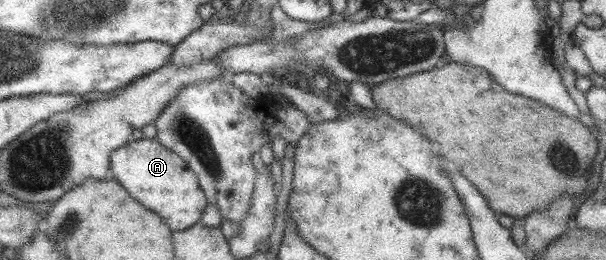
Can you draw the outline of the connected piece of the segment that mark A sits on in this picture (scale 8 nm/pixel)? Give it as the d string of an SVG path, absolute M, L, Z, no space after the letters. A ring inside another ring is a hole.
M143 137L137 141L130 140L126 145L111 154L113 178L123 184L130 195L147 206L149 210L160 214L173 232L189 230L200 223L204 212L208 209L208 198L199 182L199 175L192 170L190 163L167 146L162 145L156 138Z

